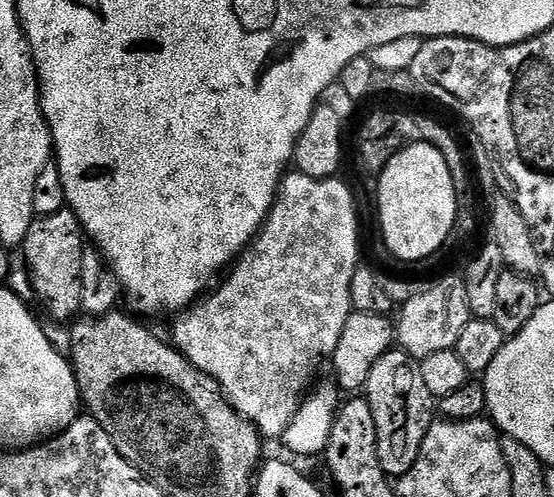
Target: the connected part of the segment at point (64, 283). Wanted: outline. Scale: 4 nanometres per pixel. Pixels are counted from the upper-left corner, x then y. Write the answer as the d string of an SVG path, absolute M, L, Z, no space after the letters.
M69 207L61 208L56 214L37 217L34 225L28 230L28 238L21 246L21 255L26 255L24 268L29 273L34 295L38 300L42 299L51 321L73 321L82 312L80 266L83 247L82 226Z

